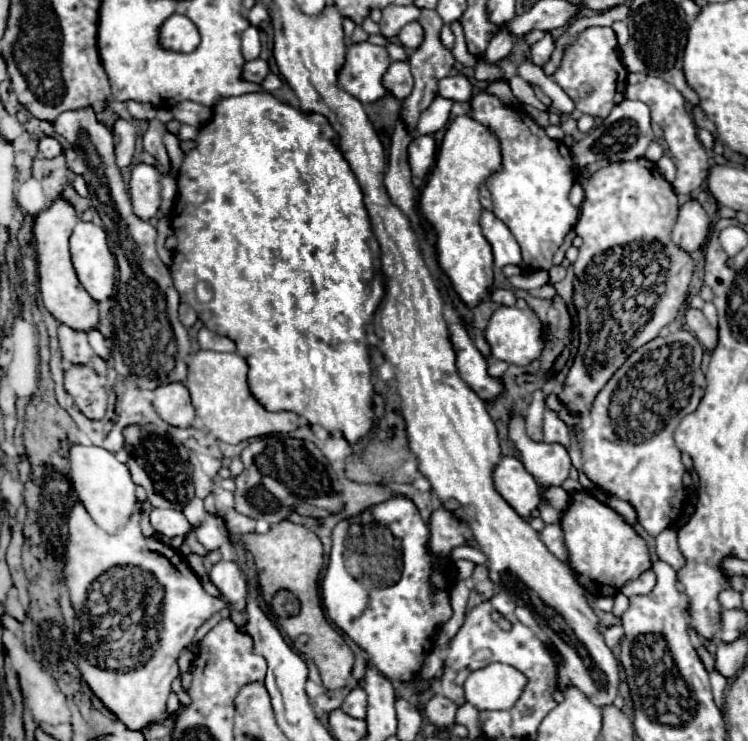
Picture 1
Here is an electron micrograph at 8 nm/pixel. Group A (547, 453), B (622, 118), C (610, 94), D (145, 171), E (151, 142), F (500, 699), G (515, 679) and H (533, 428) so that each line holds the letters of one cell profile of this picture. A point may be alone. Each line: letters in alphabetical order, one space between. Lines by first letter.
A
B
C
D
E
F G
H

